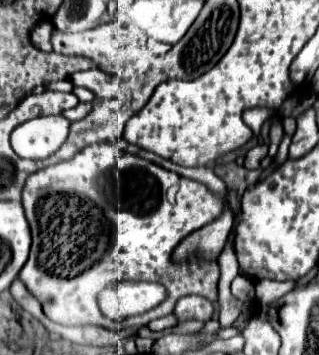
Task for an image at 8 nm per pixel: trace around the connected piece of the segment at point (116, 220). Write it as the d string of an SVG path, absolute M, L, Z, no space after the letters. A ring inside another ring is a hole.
M108 142L104 144L90 144L74 158L34 172L22 192L22 204L26 210L26 220L32 230L32 248L30 258L20 270L20 280L32 290L32 296L42 304L44 314L62 326L102 326L114 332L122 332L132 326L144 326L150 320L162 318L174 310L174 304L180 296L198 294L208 298L210 302L218 302L218 280L220 280L220 266L216 260L206 260L200 256L192 256L184 262L172 262L172 250L182 242L188 234L218 220L222 216L222 200L212 194L204 184L182 178L176 172L164 170L162 166L152 164L140 156L132 156L122 152ZM178 184L180 190L176 194L176 202L170 204L166 200L166 190ZM94 208L102 212L108 220L94 220ZM66 238L72 238L72 244L66 244ZM52 280L72 280L72 294L66 296L52 296ZM118 280L146 280L146 282L160 282L168 290L168 298L156 306L154 310L128 318L122 324L118 322L104 322L96 306L96 296L102 288L110 282Z

